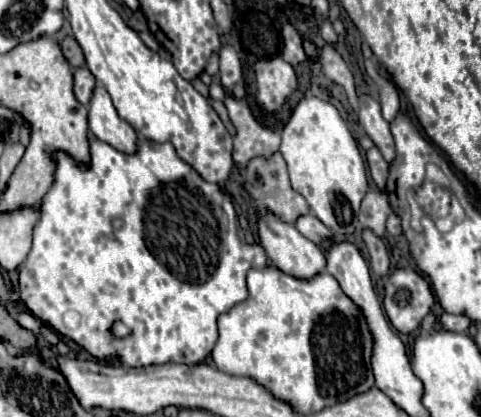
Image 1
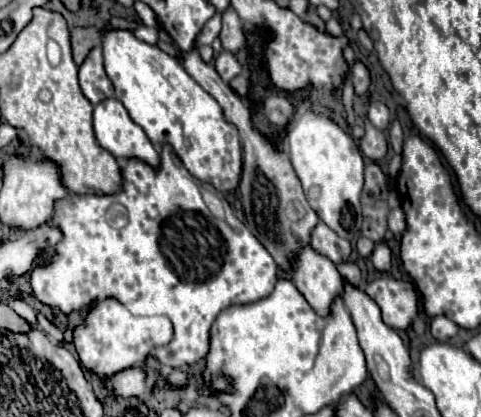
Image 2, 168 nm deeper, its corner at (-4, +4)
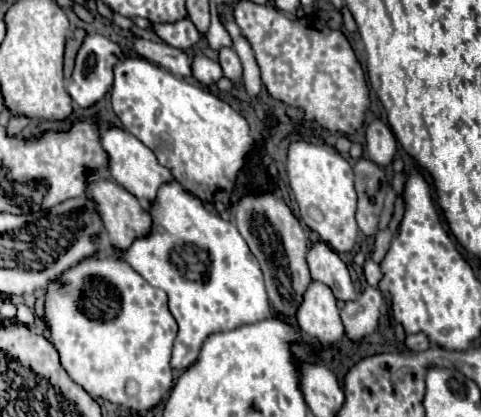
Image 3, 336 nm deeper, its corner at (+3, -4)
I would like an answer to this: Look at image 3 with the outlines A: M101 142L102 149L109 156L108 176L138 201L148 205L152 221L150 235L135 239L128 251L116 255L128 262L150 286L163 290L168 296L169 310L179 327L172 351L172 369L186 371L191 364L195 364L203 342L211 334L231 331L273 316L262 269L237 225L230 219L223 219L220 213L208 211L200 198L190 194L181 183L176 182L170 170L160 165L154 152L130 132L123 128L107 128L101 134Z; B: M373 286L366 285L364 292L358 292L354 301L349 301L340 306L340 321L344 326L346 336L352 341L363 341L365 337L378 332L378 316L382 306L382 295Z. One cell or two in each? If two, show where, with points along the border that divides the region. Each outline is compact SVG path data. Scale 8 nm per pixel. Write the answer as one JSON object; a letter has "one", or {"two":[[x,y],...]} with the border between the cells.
{"A":{"two":[[174,180],[164,183],[157,190],[154,201],[147,204]]},"B":"one"}

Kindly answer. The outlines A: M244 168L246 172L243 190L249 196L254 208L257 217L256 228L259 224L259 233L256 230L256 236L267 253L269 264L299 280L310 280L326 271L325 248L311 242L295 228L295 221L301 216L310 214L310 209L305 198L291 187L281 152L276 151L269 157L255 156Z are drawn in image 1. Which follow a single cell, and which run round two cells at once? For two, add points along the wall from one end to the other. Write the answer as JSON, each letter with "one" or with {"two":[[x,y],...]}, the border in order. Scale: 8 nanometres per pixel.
{"A":{"two":[[257,218],[266,213],[272,213],[282,221],[293,224]]}}

